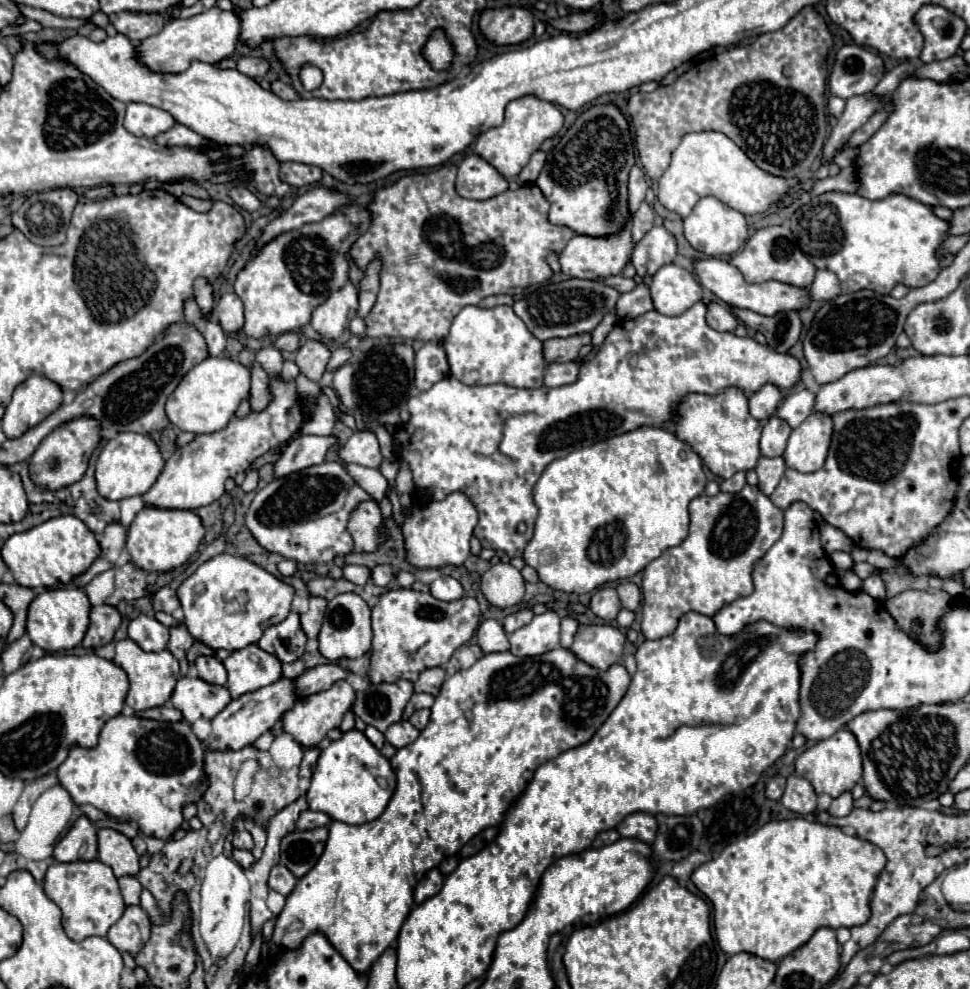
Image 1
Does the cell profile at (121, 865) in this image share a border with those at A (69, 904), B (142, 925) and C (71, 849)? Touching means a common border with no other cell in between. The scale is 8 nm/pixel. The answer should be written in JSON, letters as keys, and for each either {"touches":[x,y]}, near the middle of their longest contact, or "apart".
{"A":{"touches":[108,867]},"B":"apart","C":{"touches":[97,842]}}

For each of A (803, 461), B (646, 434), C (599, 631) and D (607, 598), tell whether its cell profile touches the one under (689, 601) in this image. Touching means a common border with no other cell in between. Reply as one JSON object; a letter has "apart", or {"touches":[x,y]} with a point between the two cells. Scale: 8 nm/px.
{"A":"apart","B":{"touches":[683,539]},"C":"apart","D":"apart"}

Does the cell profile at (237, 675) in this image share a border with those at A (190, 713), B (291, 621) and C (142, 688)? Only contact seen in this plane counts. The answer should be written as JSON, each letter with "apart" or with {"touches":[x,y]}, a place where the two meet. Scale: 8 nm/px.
{"A":{"touches":[229,691]},"B":{"touches":[268,652]},"C":"apart"}

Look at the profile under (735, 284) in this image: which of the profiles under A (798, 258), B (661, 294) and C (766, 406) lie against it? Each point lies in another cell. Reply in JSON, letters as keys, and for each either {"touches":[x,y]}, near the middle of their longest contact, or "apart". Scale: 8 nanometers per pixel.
{"A":{"touches":[763,281]},"B":{"touches":[698,282]},"C":"apart"}

